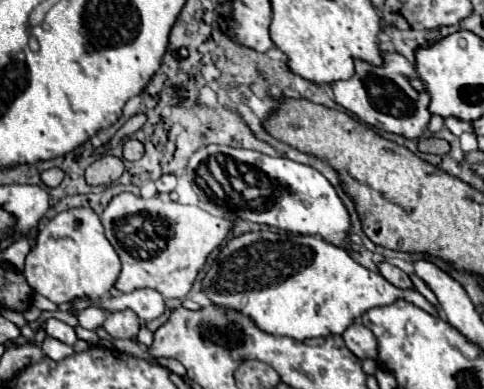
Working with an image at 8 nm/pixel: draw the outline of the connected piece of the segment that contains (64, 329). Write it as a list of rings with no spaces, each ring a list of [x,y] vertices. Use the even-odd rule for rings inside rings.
[[[53,317],[45,319],[45,321],[43,321],[43,329],[45,329],[45,333],[47,333],[49,337],[59,339],[59,341],[63,341],[63,343],[67,343],[67,345],[75,345],[75,341],[77,341],[75,329],[69,327],[67,323],[59,321],[59,319],[53,319]]]

